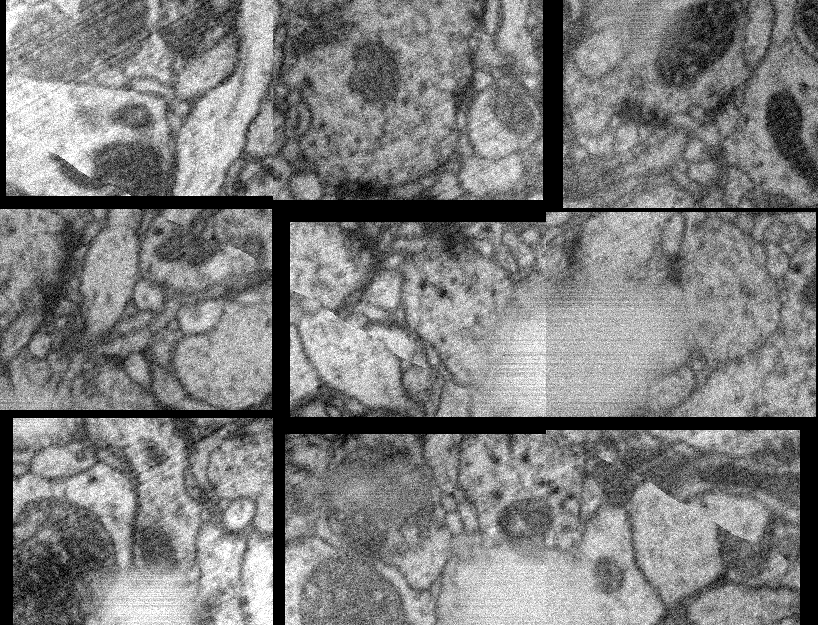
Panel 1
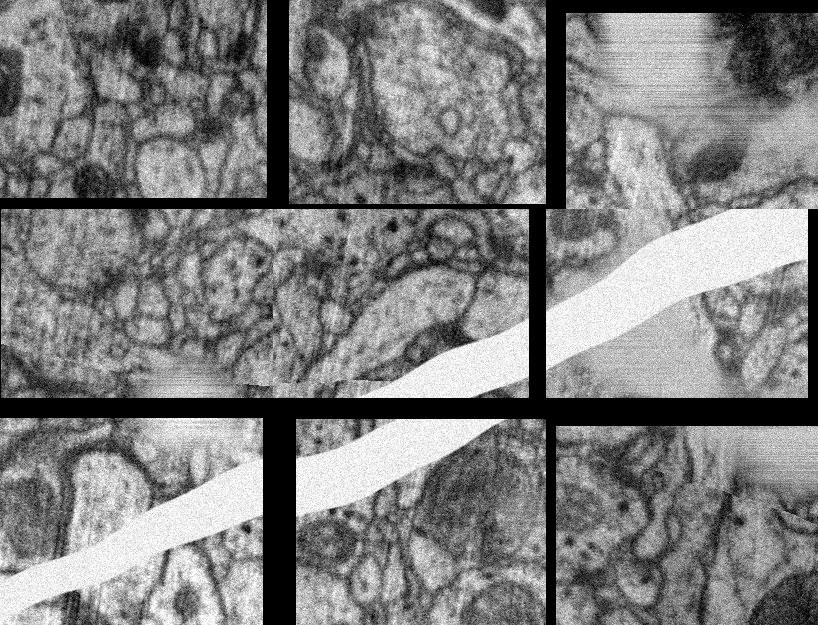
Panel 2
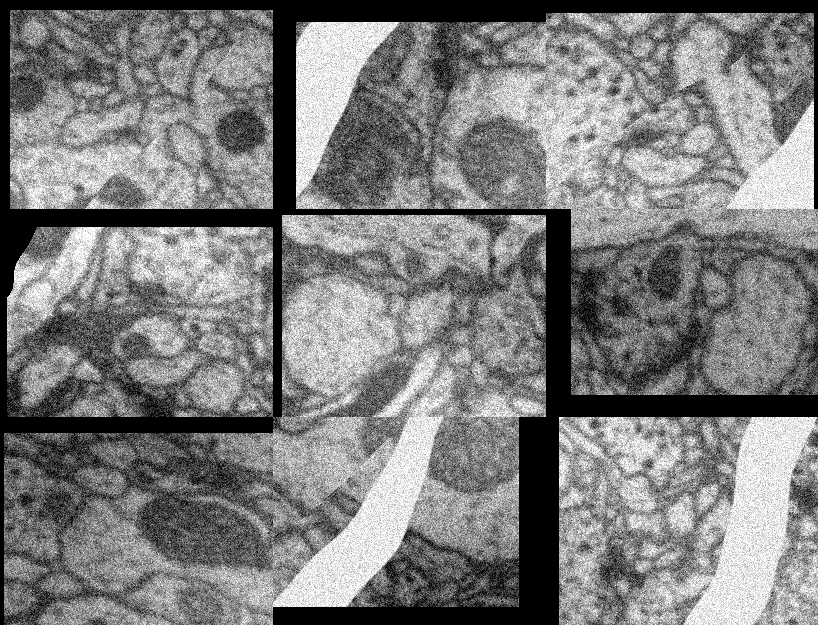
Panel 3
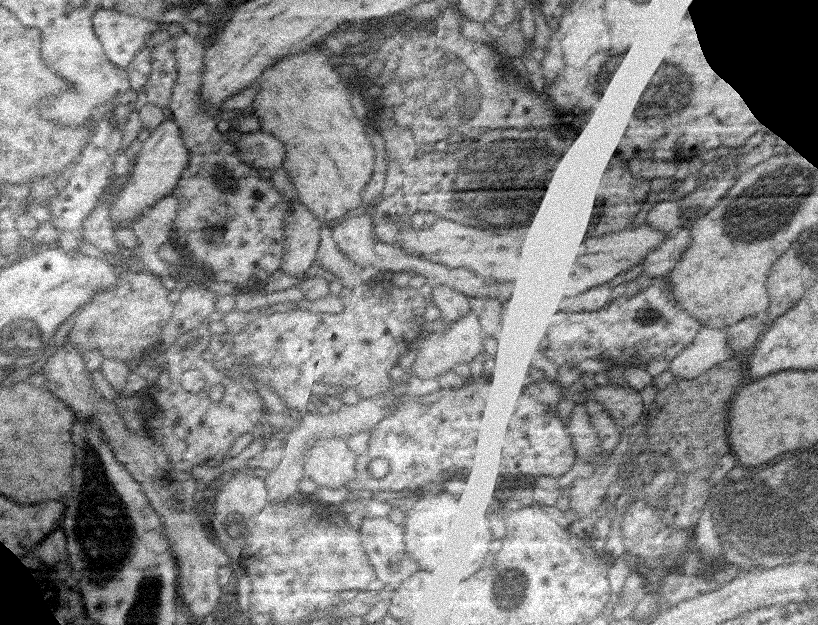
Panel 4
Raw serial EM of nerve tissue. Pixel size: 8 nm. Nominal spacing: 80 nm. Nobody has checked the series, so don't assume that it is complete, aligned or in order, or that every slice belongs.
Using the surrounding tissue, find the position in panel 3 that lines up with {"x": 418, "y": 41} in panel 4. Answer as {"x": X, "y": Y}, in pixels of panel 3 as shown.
{"x": 329, "y": 530}

